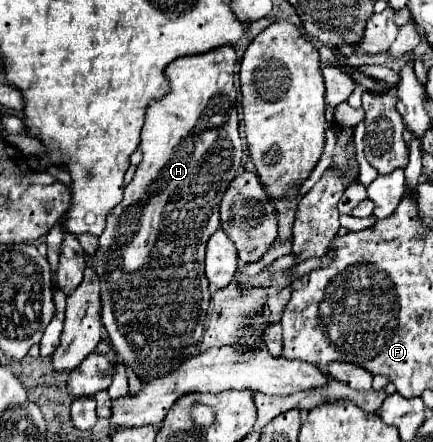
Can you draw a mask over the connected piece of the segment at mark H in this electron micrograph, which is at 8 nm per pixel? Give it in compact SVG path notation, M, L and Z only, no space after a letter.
M219 46L215 50L209 50L205 54L193 54L193 56L183 56L177 58L175 62L171 62L165 70L165 78L169 82L169 92L151 102L151 106L147 106L145 112L145 126L141 132L141 152L143 152L143 160L137 166L135 178L125 186L125 196L123 200L107 214L107 226L103 230L103 234L99 236L99 246L95 254L85 254L85 264L89 268L97 270L97 276L101 280L101 322L107 330L109 342L113 346L113 350L117 352L119 360L133 370L133 374L139 376L141 382L149 382L151 378L161 378L163 374L169 374L171 370L175 370L175 366L181 366L187 358L193 356L193 348L195 344L199 344L199 338L203 338L203 324L205 324L205 314L209 308L209 282L205 278L203 272L203 258L205 258L205 244L209 240L209 236L219 228L219 202L229 186L229 182L237 176L237 170L241 166L241 154L243 154L243 146L241 146L241 138L239 138L239 124L237 124L237 92L235 92L235 84L233 84L233 68L237 62L237 54L233 50L233 46Z

